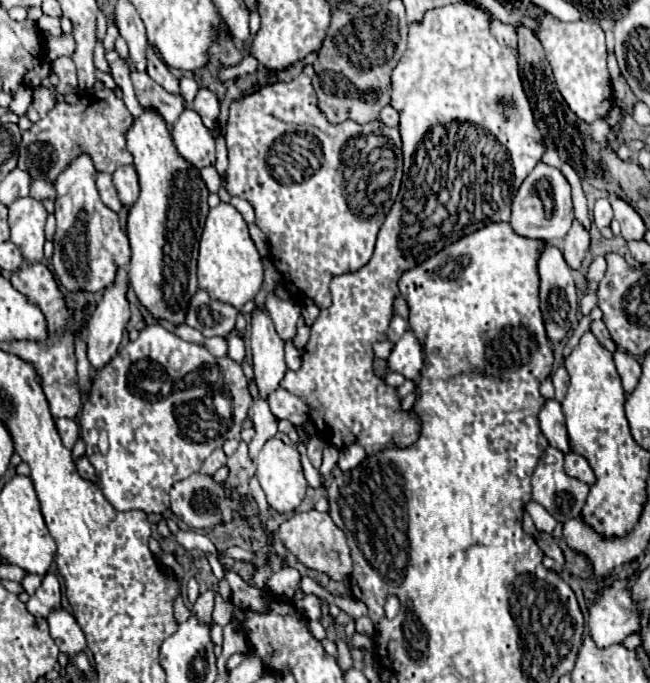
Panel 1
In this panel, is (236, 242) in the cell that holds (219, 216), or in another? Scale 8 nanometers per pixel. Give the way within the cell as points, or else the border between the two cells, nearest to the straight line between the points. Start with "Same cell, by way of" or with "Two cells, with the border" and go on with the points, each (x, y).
Same cell, by way of (222, 231)

